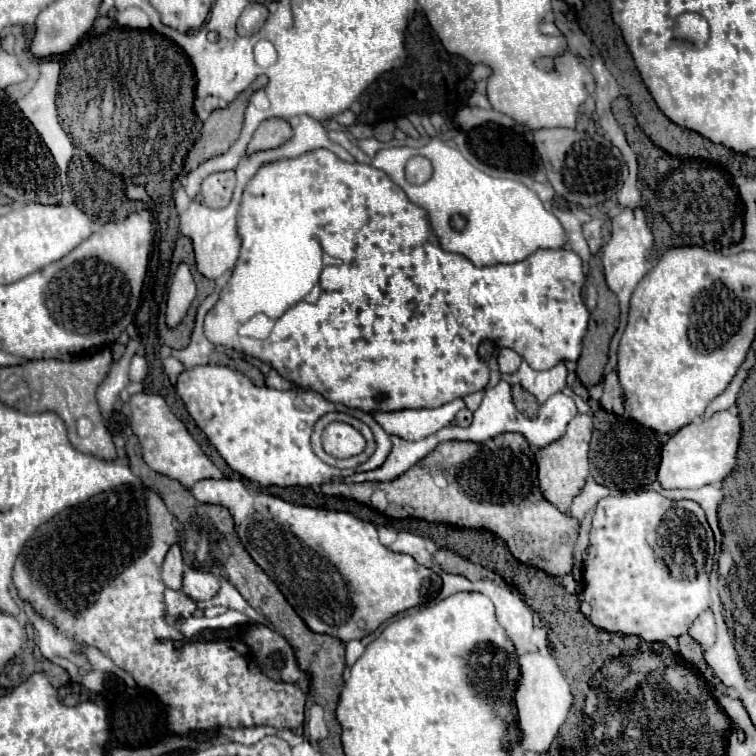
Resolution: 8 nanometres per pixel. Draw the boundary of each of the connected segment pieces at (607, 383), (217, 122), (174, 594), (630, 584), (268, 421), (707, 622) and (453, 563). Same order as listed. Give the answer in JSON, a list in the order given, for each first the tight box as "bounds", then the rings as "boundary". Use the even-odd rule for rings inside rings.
[{"bounds":[600,372,624,416],"boundary":[[[616,372],[606,374],[606,378],[602,382],[602,388],[604,388],[604,394],[600,398],[600,406],[606,412],[614,412],[614,414],[622,416],[624,414],[624,400],[622,400],[622,388],[620,388]]]},{"bounds":[184,90,252,172],"boundary":[[[252,90],[242,92],[234,102],[228,104],[228,108],[214,110],[210,114],[210,118],[204,122],[200,140],[188,152],[188,158],[184,162],[186,172],[200,166],[204,160],[210,160],[214,156],[228,152],[228,148],[238,140],[250,92]]]},{"bounds":[164,588,196,618],"boundary":[[[166,588],[164,598],[166,598],[166,614],[170,614],[172,618],[188,618],[196,612],[196,602],[184,596],[182,590]]]},{"bounds":[582,490,710,642],"boundary":[[[654,490],[598,502],[592,516],[582,592],[582,600],[592,606],[590,622],[596,628],[634,634],[646,642],[664,642],[670,636],[686,634],[692,622],[710,608],[710,572],[700,572],[696,580],[676,580],[656,556],[656,528],[660,528],[664,512],[672,512],[672,508],[676,502]]]},{"bounds":[176,366,390,486],"boundary":[[[196,366],[188,368],[178,376],[176,392],[186,404],[190,416],[196,420],[200,430],[208,436],[226,464],[254,480],[262,486],[320,486],[334,476],[346,476],[350,472],[366,472],[384,464],[390,454],[390,436],[380,428],[380,424],[360,410],[350,410],[344,404],[334,404],[324,400],[316,392],[304,392],[298,388],[272,390],[268,386],[254,386],[244,374],[230,370],[226,366]],[[326,412],[346,412],[356,416],[360,422],[368,424],[374,432],[376,452],[356,470],[338,470],[324,464],[310,448],[310,428]]]},{"bounds":[690,614,714,648],"boundary":[[[704,614],[700,616],[694,626],[690,628],[690,634],[704,646],[708,648],[714,642],[714,622],[712,622],[712,614]]]},{"bounds":[434,550,492,580],"boundary":[[[436,550],[434,554],[434,562],[448,574],[460,574],[460,576],[466,576],[468,580],[482,580],[482,578],[490,578],[492,572],[478,566],[478,564],[472,564],[470,560],[454,554],[452,550]]]}]

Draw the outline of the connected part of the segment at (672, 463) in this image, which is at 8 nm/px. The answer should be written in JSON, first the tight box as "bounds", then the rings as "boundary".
{"bounds":[658,410,740,490],"boundary":[[[732,410],[716,412],[710,418],[686,424],[662,448],[658,482],[664,490],[672,488],[702,488],[706,484],[722,482],[736,464],[736,450],[740,440],[740,418]]]}

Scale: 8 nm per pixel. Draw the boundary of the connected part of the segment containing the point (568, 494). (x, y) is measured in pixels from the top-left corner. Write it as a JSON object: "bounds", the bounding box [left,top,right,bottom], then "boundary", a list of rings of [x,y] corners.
{"bounds":[536,414,592,512],"boundary":[[[578,414],[570,420],[566,434],[552,442],[548,448],[542,448],[536,454],[536,466],[538,466],[538,482],[544,498],[554,504],[560,512],[568,512],[572,506],[572,500],[580,494],[580,490],[586,484],[588,478],[588,448],[592,438],[592,416]]]}

